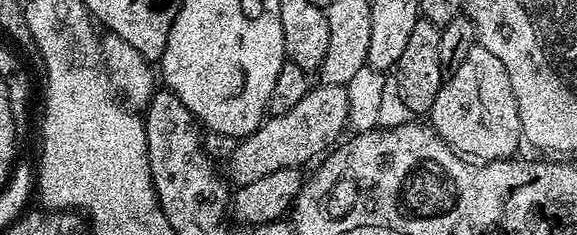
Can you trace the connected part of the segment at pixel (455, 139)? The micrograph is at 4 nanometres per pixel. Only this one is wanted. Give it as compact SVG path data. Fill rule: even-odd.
M477 45L470 49L466 61L441 83L430 112L430 126L453 151L469 160L513 158L517 154L516 146L521 146L522 136L518 105L514 101L514 89L510 89L510 77L506 77L506 65L485 47Z

